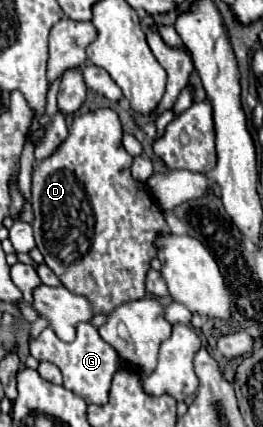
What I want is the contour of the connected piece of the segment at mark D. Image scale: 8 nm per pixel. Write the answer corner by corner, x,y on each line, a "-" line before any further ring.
97,109
77,115
69,129
67,141
47,161
39,161
33,169
33,235
47,267
75,295
89,299
93,313
111,315
117,305
143,299
145,275
151,259
157,255
157,237
171,235
163,211
147,193
147,185
131,177
133,157
123,149
123,131
117,113

